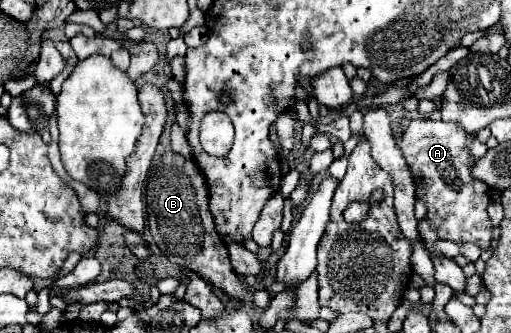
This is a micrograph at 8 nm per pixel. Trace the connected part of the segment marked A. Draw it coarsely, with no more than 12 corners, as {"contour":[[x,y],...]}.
{"contour":[[411,120],[399,148],[441,240],[491,244],[473,134]]}

